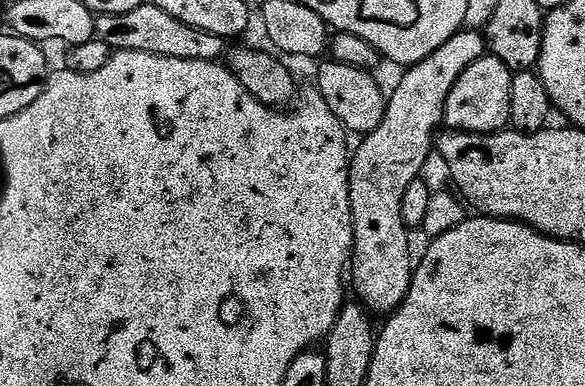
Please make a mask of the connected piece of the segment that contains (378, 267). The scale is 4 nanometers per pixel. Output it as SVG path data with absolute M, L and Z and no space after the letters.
M462 29L459 33L454 34L449 40L445 40L445 44L441 44L441 48L437 48L437 52L433 52L425 60L421 60L413 67L402 71L403 79L395 86L395 91L390 91L387 98L387 111L381 120L381 124L371 134L366 135L362 139L363 142L359 147L354 147L353 153L349 158L349 169L347 171L347 179L349 180L349 200L351 201L351 227L355 230L355 241L353 243L353 253L349 259L349 282L355 285L354 297L372 315L383 314L382 316L390 316L395 313L395 309L405 300L405 296L411 287L411 275L413 273L413 258L411 262L411 238L409 235L409 227L404 224L401 216L401 200L405 200L405 188L409 188L409 184L413 184L420 177L419 174L423 170L423 165L427 162L427 157L433 154L433 147L437 142L437 129L435 125L443 122L443 109L449 100L449 92L453 92L453 84L457 84L457 80L461 76L461 72L465 72L465 68L469 68L469 64L473 64L477 59L484 57L488 53L487 43L484 35L478 30Z

